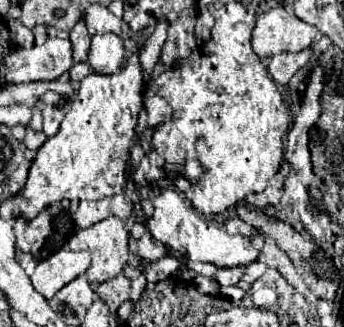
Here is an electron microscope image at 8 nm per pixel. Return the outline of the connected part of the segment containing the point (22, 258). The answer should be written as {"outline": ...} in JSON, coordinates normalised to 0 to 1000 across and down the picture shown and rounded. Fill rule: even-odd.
{"outline":[[[47,768],[47,786],[49,798],[55,798],[70,820],[70,829],[84,841],[93,841],[102,829],[102,817],[113,810],[113,792],[87,774],[76,777],[61,768]]]}

